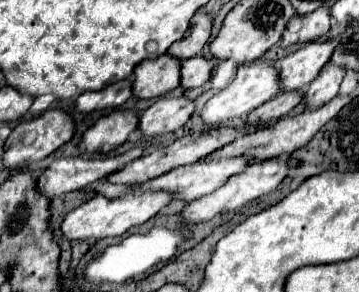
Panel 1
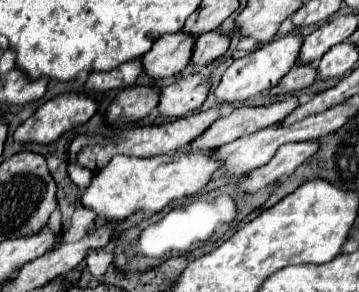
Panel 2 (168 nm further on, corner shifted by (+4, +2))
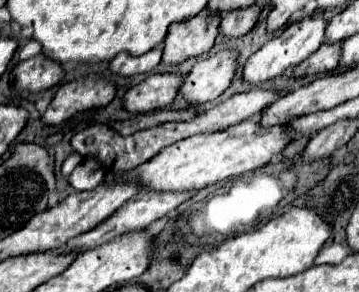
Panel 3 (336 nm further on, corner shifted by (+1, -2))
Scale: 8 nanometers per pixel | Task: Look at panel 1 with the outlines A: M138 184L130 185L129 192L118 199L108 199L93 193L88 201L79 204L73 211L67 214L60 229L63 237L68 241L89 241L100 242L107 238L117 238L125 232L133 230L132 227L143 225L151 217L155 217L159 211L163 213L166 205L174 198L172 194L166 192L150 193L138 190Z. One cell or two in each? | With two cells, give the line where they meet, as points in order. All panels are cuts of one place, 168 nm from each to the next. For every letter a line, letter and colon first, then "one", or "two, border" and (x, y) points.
A: one

